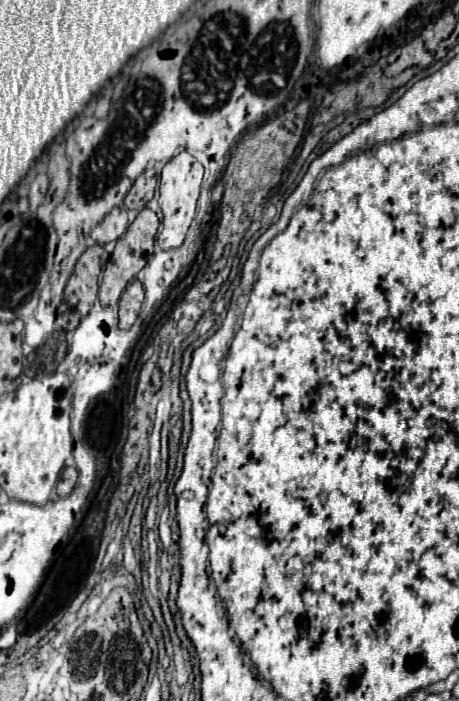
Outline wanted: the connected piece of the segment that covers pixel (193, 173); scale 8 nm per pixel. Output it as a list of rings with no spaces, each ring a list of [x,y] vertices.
[[[181,152],[165,164],[161,174],[161,184],[159,184],[159,192],[161,192],[159,206],[163,210],[163,228],[161,228],[161,234],[157,236],[157,242],[163,250],[179,248],[183,244],[185,234],[195,216],[195,204],[199,198],[201,180],[203,180],[203,166],[189,152]]]

